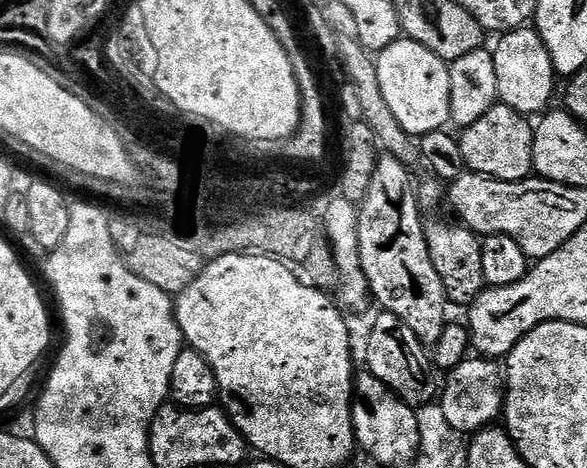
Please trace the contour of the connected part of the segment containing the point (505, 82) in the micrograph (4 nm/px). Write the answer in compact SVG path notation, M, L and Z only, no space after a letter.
M534 28L509 30L500 38L503 39L493 46L499 102L524 116L542 115L552 105L551 97L557 94L557 75L549 48L545 48L539 31Z

